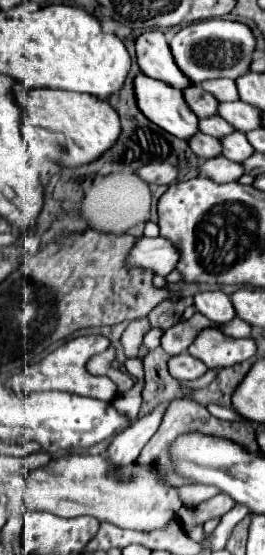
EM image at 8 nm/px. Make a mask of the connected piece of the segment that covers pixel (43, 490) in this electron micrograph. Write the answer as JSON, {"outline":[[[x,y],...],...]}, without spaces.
{"outline":[[[71,454],[51,460],[47,466],[29,472],[23,478],[23,482],[25,482],[23,502],[27,510],[45,510],[63,518],[89,514],[99,520],[111,522],[119,528],[131,528],[141,532],[163,528],[173,518],[183,522],[183,528],[189,532],[191,526],[199,522],[207,522],[213,516],[223,516],[235,506],[235,500],[231,496],[217,494],[211,500],[201,502],[197,508],[187,510],[177,496],[177,488],[165,486],[159,474],[151,470],[151,466],[145,468],[131,464],[131,466],[115,468],[107,462],[103,454],[97,456]]]}

